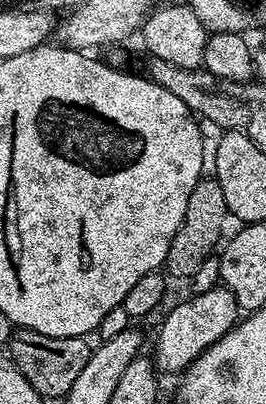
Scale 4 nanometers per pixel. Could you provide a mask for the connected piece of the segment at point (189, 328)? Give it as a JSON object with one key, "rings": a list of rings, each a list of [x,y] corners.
{"rings":[[[224,284],[213,286],[207,292],[193,294],[186,303],[180,304],[170,315],[160,319],[161,331],[157,334],[157,354],[155,353],[158,371],[165,373],[166,370],[177,376],[188,370],[189,365],[204,350],[211,348],[211,344],[233,330],[242,314],[241,305]]]}

